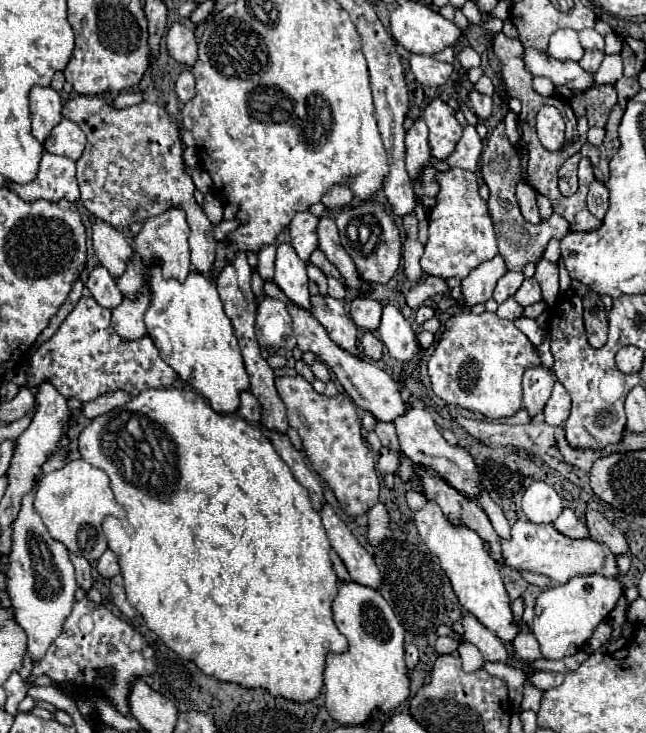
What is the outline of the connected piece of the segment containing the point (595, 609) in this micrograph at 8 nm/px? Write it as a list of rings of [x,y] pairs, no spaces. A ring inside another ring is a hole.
[[[601,574],[577,576],[565,584],[545,590],[535,602],[535,622],[533,634],[541,646],[541,654],[549,660],[561,660],[563,656],[573,656],[591,638],[595,626],[607,618],[607,614],[617,604],[623,594],[623,586],[617,578],[607,580]]]

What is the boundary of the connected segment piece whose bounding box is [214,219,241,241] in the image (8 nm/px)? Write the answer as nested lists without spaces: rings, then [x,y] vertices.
[[[233,219],[230,221],[222,221],[220,224],[214,226],[214,236],[217,241],[221,241],[227,234],[234,231],[239,225],[240,221]]]

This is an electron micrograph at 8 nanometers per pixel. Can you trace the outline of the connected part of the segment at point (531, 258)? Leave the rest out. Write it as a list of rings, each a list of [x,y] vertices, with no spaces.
[[[499,124],[491,132],[491,136],[487,138],[487,146],[481,154],[481,166],[479,168],[481,168],[483,180],[491,192],[489,214],[491,214],[493,224],[495,224],[495,232],[497,232],[497,240],[499,240],[499,254],[503,256],[509,270],[521,272],[529,262],[537,264],[543,258],[543,252],[545,252],[551,238],[561,240],[571,230],[569,222],[557,214],[553,214],[549,220],[539,222],[539,224],[529,224],[523,220],[523,216],[519,212],[517,198],[515,198],[515,186],[521,180],[521,160],[519,160],[515,148],[507,140],[505,124]]]

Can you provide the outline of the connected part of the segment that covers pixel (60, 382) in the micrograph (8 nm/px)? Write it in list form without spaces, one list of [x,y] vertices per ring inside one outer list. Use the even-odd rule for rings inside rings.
[[[81,298],[53,338],[31,356],[27,386],[37,392],[37,384],[49,380],[65,398],[73,396],[81,402],[95,400],[97,396],[115,390],[135,396],[147,388],[169,388],[175,382],[177,372],[163,362],[153,340],[149,336],[131,342],[123,340],[111,328],[109,318],[109,308],[99,306],[93,298]]]

